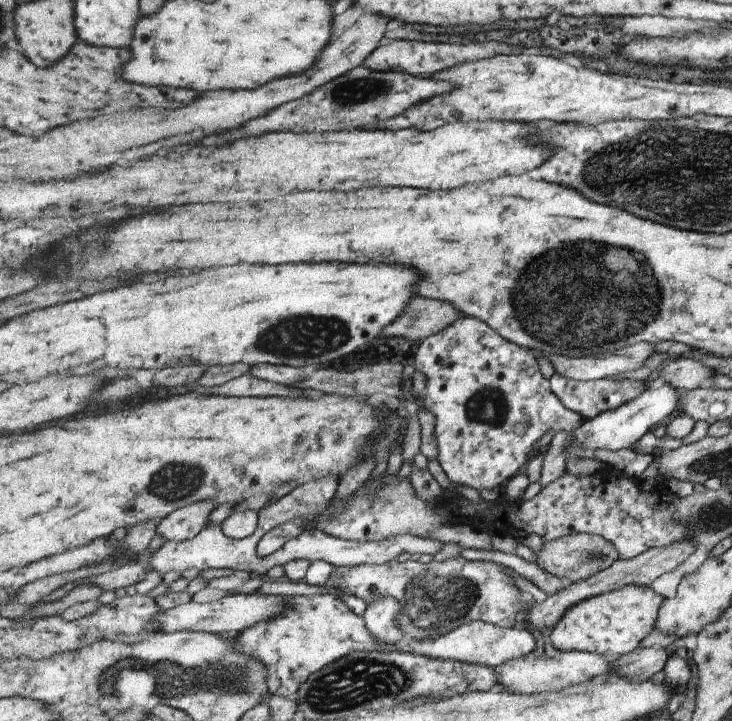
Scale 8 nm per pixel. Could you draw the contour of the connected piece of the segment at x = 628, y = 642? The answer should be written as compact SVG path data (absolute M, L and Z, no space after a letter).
M626 585L574 606L550 632L559 652L582 651L617 657L634 651L648 634L656 632L663 597L650 586Z

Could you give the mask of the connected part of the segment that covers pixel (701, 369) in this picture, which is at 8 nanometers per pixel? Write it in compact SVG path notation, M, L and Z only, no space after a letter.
M678 356L662 369L660 376L664 378L666 384L676 389L694 390L709 385L714 374L715 371L706 364L696 359Z

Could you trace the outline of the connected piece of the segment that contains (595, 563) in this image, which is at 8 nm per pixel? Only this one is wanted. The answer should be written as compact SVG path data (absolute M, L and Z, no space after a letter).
M578 533L554 541L545 541L542 550L534 552L534 555L536 556L534 562L540 568L544 568L546 572L558 578L570 578L575 583L586 582L594 575L608 570L610 565L618 559L616 548L606 538L590 533Z

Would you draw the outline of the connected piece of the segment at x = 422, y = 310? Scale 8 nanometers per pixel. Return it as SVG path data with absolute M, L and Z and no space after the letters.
M416 298L412 302L408 314L402 320L398 320L396 324L384 328L380 338L398 336L424 341L432 335L445 331L454 322L458 322L460 318L464 317L464 312L460 312L452 302Z

